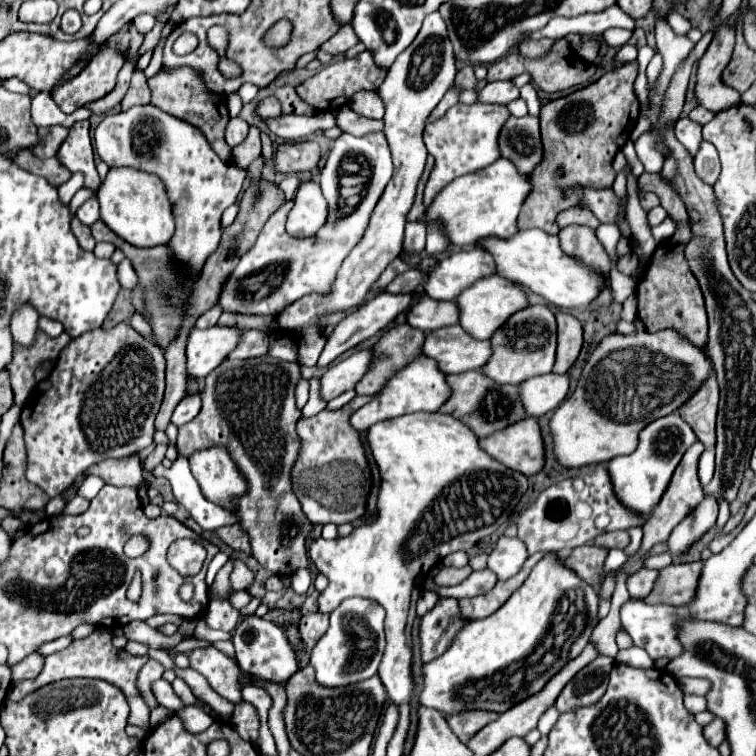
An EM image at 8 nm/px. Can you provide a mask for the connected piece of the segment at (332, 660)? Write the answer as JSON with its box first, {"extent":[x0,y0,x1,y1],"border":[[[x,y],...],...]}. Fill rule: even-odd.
{"extent":[310,598,386,686],"border":[[[346,598],[332,614],[330,628],[310,652],[310,664],[316,668],[316,680],[324,686],[348,686],[376,674],[386,640],[384,608],[368,598]]]}

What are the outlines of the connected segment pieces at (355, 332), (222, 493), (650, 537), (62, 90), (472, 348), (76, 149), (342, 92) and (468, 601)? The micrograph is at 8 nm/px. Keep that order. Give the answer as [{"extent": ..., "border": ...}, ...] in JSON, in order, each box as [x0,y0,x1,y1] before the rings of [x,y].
[{"extent":[318,292,416,368],"border":[[[384,292],[384,294],[376,296],[374,300],[368,300],[364,306],[360,306],[360,308],[354,310],[352,314],[348,314],[348,316],[336,326],[336,330],[330,334],[330,338],[326,340],[326,346],[324,346],[324,350],[322,350],[322,354],[320,354],[320,360],[318,360],[318,368],[326,368],[330,362],[334,362],[334,360],[336,360],[340,354],[344,354],[346,350],[358,346],[360,342],[364,342],[364,340],[372,338],[374,334],[378,334],[380,330],[384,330],[390,322],[396,320],[398,314],[402,314],[408,306],[412,306],[414,298],[416,298],[416,294],[388,294],[388,292]]]},{"extent":[190,446,246,508],"border":[[[222,446],[194,454],[190,458],[190,470],[200,484],[204,498],[218,506],[232,508],[230,500],[236,494],[244,494],[246,482],[236,472],[236,464],[232,462],[232,458],[228,458],[228,452],[224,452]]]},{"extent":[600,442,704,600],"border":[[[696,442],[696,446],[692,446],[692,450],[688,450],[688,452],[684,454],[680,466],[676,468],[676,472],[674,472],[674,476],[672,476],[672,480],[670,480],[670,484],[668,484],[668,488],[666,488],[666,492],[664,492],[664,496],[662,496],[662,500],[660,500],[658,506],[654,508],[650,520],[642,526],[644,538],[642,538],[642,544],[640,544],[638,552],[634,552],[632,556],[628,556],[628,560],[626,560],[624,566],[620,566],[616,572],[612,572],[612,574],[608,574],[608,576],[604,578],[604,582],[602,582],[602,586],[600,586],[600,598],[610,600],[612,594],[614,594],[614,588],[616,588],[616,578],[618,578],[618,574],[624,572],[624,574],[632,576],[634,572],[638,572],[638,570],[644,566],[646,554],[652,550],[652,546],[666,542],[668,536],[670,536],[670,532],[704,500],[702,486],[700,486],[700,482],[698,482],[698,478],[696,478],[696,458],[700,458],[702,452],[704,452],[704,446],[700,446],[700,442]]]},{"extent":[52,50,124,112],"border":[[[104,50],[100,56],[92,58],[92,64],[88,64],[76,78],[62,82],[52,92],[52,100],[62,112],[74,112],[88,102],[104,98],[116,86],[116,76],[122,66],[124,60],[114,50]]]},{"extent":[424,324,492,374],"border":[[[458,324],[428,332],[424,354],[436,358],[444,374],[460,374],[480,370],[492,356],[492,344],[472,338]]]},{"extent":[58,120,100,188],"border":[[[89,120],[77,121],[69,129],[68,138],[62,142],[58,150],[58,160],[70,172],[82,172],[88,188],[98,188],[100,178],[96,172],[95,156],[92,142],[90,142]]]},{"extent":[296,50,386,110],"border":[[[364,50],[360,56],[352,58],[352,60],[342,60],[342,64],[330,64],[330,66],[324,66],[316,76],[308,78],[306,82],[302,82],[296,92],[302,100],[306,100],[312,108],[316,110],[332,110],[332,108],[340,108],[344,104],[350,102],[350,98],[358,92],[358,90],[372,90],[376,92],[380,88],[380,84],[384,82],[386,78],[386,72],[384,68],[380,68],[376,62],[374,62],[374,56],[372,52]]]},{"extent":[460,552,544,620],"border":[[[536,552],[536,554],[528,556],[528,560],[524,562],[522,570],[516,576],[512,576],[512,578],[508,578],[504,582],[498,582],[488,594],[482,594],[482,596],[476,596],[476,598],[462,598],[460,600],[460,610],[464,612],[464,616],[468,620],[478,620],[478,618],[486,618],[492,612],[496,612],[512,596],[512,592],[522,586],[522,582],[528,578],[532,566],[542,556],[544,556],[542,552]]]}]

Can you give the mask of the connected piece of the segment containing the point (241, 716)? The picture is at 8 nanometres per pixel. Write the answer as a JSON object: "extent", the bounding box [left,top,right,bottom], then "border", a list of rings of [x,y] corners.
{"extent":[230,702,258,740],"border":[[[248,702],[236,704],[236,710],[234,710],[230,722],[232,722],[232,726],[236,726],[236,732],[244,740],[258,738],[258,716],[256,716],[256,710]]]}

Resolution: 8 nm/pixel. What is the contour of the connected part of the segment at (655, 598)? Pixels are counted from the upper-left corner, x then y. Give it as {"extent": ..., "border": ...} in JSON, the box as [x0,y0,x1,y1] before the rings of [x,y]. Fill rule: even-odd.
{"extent":[642,562,700,606],"border":[[[700,562],[670,564],[660,570],[660,576],[652,592],[646,598],[642,598],[642,602],[682,606],[684,602],[692,600],[698,576],[700,576]]]}

